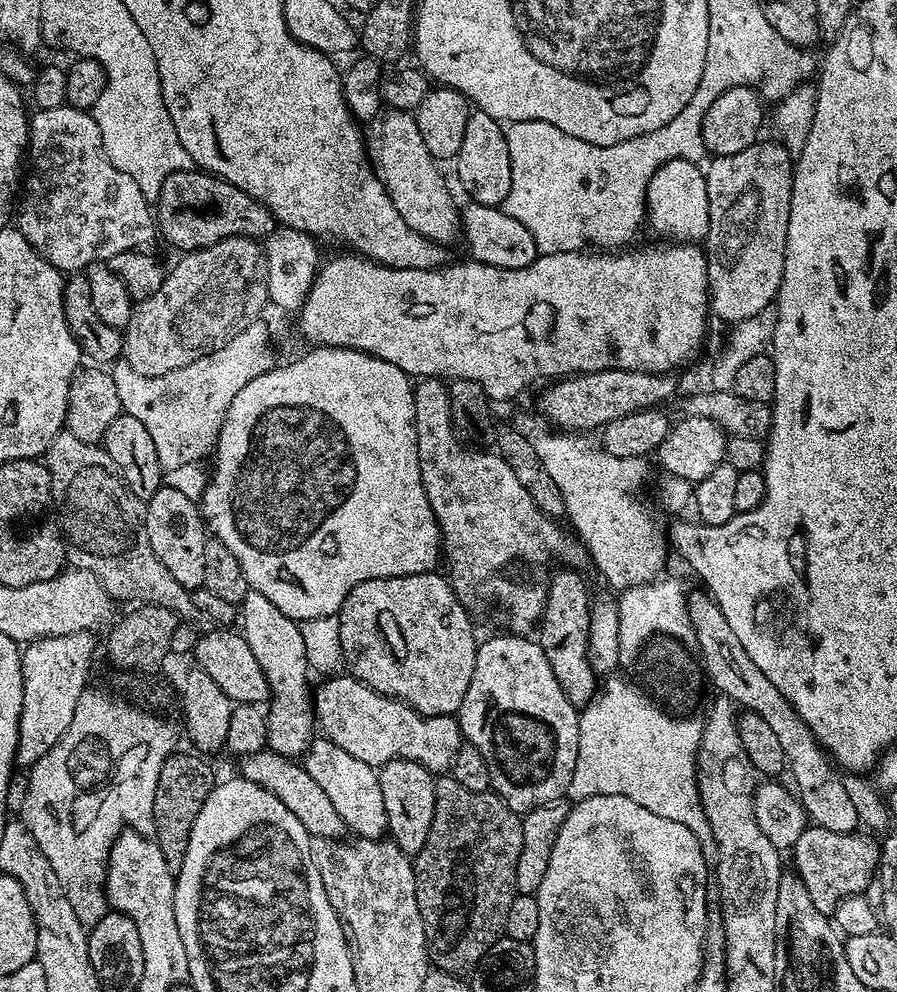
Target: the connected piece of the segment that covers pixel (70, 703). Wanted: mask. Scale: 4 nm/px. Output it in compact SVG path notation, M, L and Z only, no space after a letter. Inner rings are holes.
M75 632L69 636L47 636L33 640L23 649L22 662L22 714L18 722L16 764L31 769L38 758L45 756L59 742L62 734L74 722L78 698L89 687L88 671L92 668L92 655L96 640L92 632Z

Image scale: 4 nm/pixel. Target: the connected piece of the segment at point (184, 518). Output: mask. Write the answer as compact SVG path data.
M162 486L145 503L147 537L158 562L170 570L171 577L182 586L193 590L204 587L206 578L206 542L210 533L204 523L204 514L197 501L186 498L179 490Z

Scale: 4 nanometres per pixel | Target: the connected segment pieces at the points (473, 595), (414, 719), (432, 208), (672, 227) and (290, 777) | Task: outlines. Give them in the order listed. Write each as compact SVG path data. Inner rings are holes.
M424 378L414 388L418 470L422 474L422 486L430 502L430 510L434 510L434 518L440 527L442 556L446 564L448 560L446 579L465 608L475 610L501 604L512 627L509 629L516 634L528 634L531 628L533 631L539 625L540 617L544 614L550 583L548 563L557 560L557 565L580 570L583 564L589 563L588 551L563 523L560 525L536 505L534 498L526 494L522 482L518 482L514 470L506 466L500 455L492 450L479 452L476 448L460 444L461 433L452 422L448 387L443 379Z
M351 674L333 676L321 684L324 685L314 692L319 727L346 754L354 754L354 758L377 770L391 760L418 762L433 774L444 774L451 769L462 743L460 721L455 715L424 716L401 700L381 696Z
M388 110L383 113L379 124L380 149L377 150L376 156L374 152L374 164L390 202L394 202L394 210L398 210L398 214L402 214L402 222L406 222L410 230L422 234L422 238L433 240L436 244L454 245L455 240L459 241L462 236L461 209L458 203L456 204L455 198L452 197L452 192L448 189L443 174L440 173L441 165L430 154L430 150L426 150L426 142L422 142L422 133L418 131L418 122L414 119L413 113Z
M670 159L654 172L647 184L646 220L666 240L679 243L700 242L709 232L709 198L706 174L688 159Z
M265 750L243 757L239 764L239 775L245 780L270 790L270 794L274 794L274 798L278 798L278 802L282 802L282 806L286 806L286 810L290 810L290 814L294 814L294 818L298 818L302 826L306 826L309 836L340 838L345 835L346 829L342 822L342 814L338 814L334 802L330 802L326 790L322 790L322 786L318 786L318 782L310 778L303 763L297 762L291 756L282 756L277 752Z

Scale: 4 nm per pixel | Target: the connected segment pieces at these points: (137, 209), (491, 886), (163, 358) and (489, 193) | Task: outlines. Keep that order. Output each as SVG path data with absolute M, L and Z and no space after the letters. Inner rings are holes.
M66 102L50 110L33 111L28 121L26 156L28 177L22 180L14 224L26 242L34 246L36 253L60 272L79 273L92 264L107 262L114 258L114 254L143 249L152 239L157 239L158 229L150 201L144 197L142 190L138 190L138 182L134 182L130 174L122 174L118 166L108 161L98 122L94 122L91 111L72 108Z
M450 774L436 780L434 794L434 822L430 822L430 834L420 852L412 860L414 886L418 898L418 914L422 914L422 926L426 934L428 959L441 972L464 974L476 967L484 956L504 935L506 914L510 914L510 902L518 895L516 871L518 854L522 854L522 819L495 792L466 790Z
M231 236L214 246L199 248L197 252L186 252L179 257L173 268L167 269L159 290L150 298L139 301L132 309L132 317L123 329L124 355L130 366L146 378L170 374L194 362L211 351L225 346L240 331L255 320L261 319L264 304L269 303L268 279L264 273L264 253L257 241L249 236Z
M469 111L462 150L458 150L454 167L471 203L488 207L503 205L504 199L510 194L510 146L505 125L485 112Z

